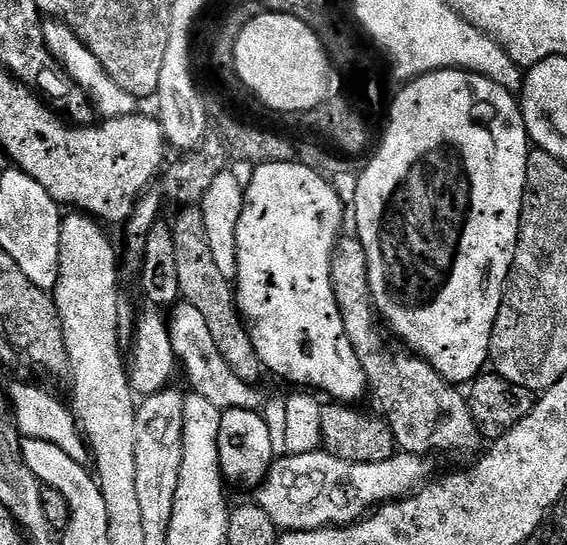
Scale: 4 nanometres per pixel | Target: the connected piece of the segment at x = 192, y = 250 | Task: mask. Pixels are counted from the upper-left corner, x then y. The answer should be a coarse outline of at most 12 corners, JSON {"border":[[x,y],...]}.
{"border":[[199,205],[170,224],[181,299],[238,380],[266,371]]}

